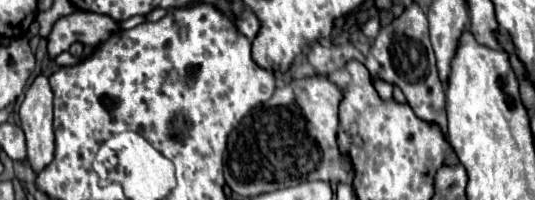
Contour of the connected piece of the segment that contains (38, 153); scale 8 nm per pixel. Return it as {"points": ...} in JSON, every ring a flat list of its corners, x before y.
{"points":[[44,75,36,77,20,105,20,121,26,135,28,163,34,173,44,171,54,159,52,91]]}

